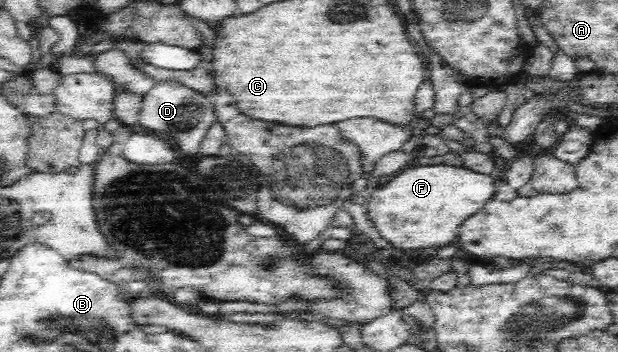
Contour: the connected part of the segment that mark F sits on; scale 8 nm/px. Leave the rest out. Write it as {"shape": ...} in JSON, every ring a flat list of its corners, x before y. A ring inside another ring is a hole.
{"shape":[[443,163,418,165,400,172,387,184,377,186,364,206,375,230,395,246,395,253,456,244,453,240,458,240,459,224,485,206,498,183,488,174]]}

